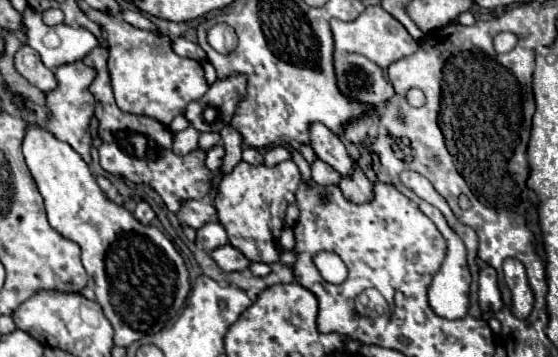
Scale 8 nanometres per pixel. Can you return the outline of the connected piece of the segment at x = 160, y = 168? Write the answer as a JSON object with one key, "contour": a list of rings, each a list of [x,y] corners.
{"contour":[[[103,46],[93,48],[83,58],[83,62],[97,72],[95,80],[89,86],[89,92],[95,96],[95,118],[99,120],[99,136],[103,140],[103,144],[99,146],[101,166],[113,176],[123,176],[135,184],[149,184],[163,198],[165,206],[171,212],[177,212],[181,202],[185,200],[205,198],[211,190],[209,170],[203,164],[205,152],[195,150],[187,156],[177,156],[171,150],[173,134],[167,126],[163,126],[155,118],[125,114],[117,108],[107,72],[107,50]]]}

